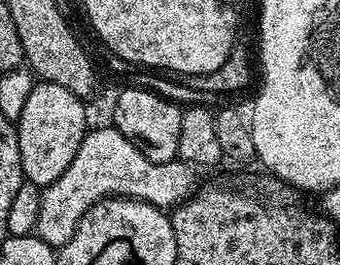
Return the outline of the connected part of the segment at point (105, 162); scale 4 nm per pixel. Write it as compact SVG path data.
M111 124L100 126L97 130L96 127L89 129L74 160L70 160L70 168L66 168L66 172L62 172L62 176L54 180L54 184L39 191L40 207L36 210L35 237L54 248L64 246L74 236L86 211L96 202L113 196L141 198L152 206L175 208L188 201L193 193L192 174L193 167L179 160L150 161Z

